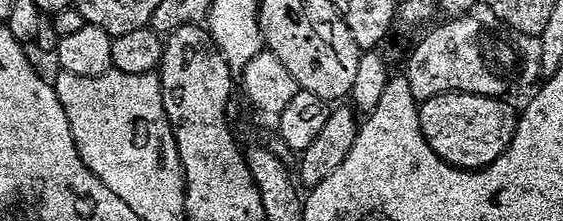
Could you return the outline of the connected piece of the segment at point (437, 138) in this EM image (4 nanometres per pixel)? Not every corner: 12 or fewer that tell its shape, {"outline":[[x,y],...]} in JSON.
{"outline":[[448,91],[417,126],[450,168],[479,171],[507,149],[518,112]]}

